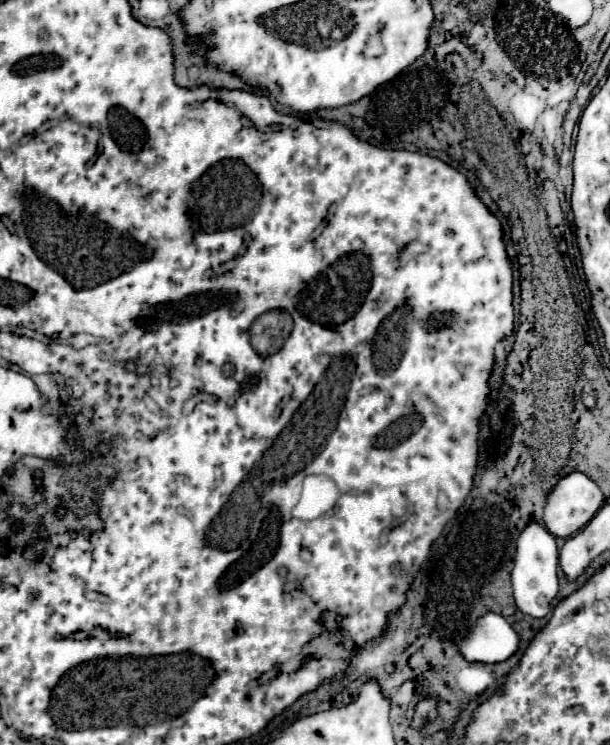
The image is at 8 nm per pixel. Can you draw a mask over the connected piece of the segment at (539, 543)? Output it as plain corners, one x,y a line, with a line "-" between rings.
529,523
517,537
515,569
511,572
511,585
516,606
531,617
545,617
559,591
557,583
557,539
539,523

